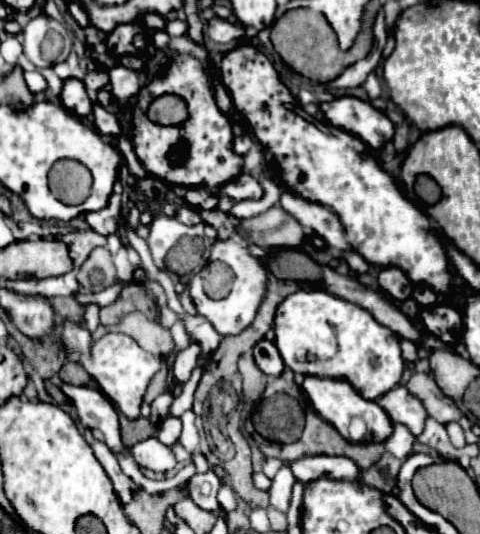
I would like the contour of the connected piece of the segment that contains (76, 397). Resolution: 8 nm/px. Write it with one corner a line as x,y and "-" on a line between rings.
61,383
61,391
77,407
79,421
85,429
99,429
105,435
105,443
113,451
125,451
119,437
119,419
111,401
97,389
77,387

